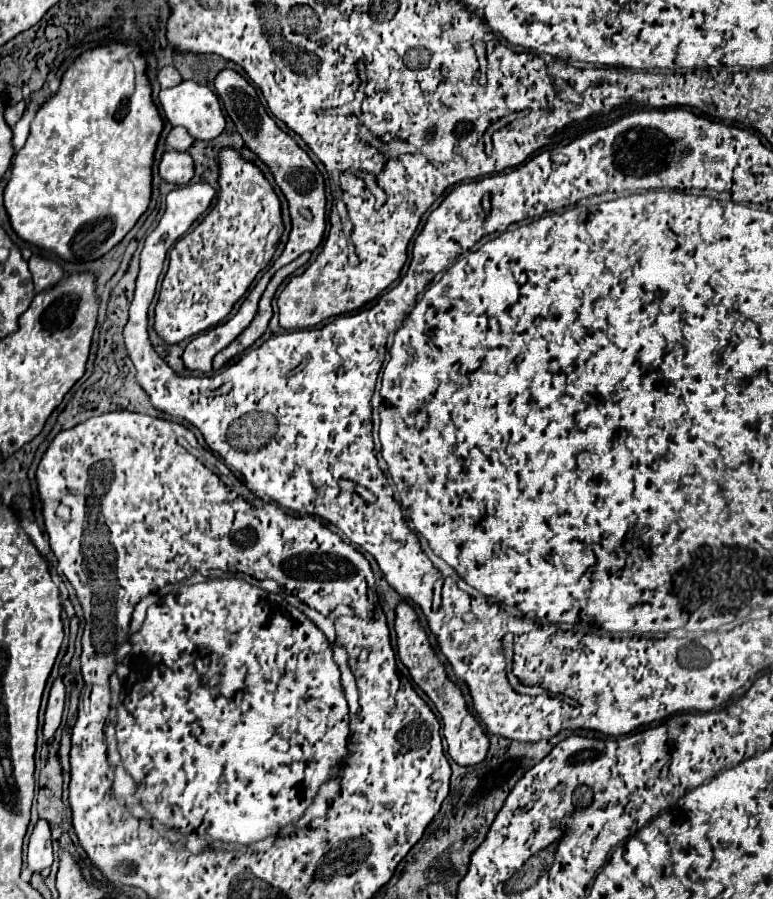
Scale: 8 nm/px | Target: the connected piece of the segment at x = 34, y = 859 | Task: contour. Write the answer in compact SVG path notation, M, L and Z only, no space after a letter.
M38 820L30 844L28 844L28 870L30 872L42 872L44 868L52 866L52 838L50 828L46 820Z

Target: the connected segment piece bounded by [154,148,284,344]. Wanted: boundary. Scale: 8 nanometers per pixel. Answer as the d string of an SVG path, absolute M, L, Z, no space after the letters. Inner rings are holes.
M234 148L220 150L220 194L218 204L210 214L186 236L182 236L170 252L170 268L164 276L160 298L156 304L156 332L168 342L182 342L192 338L210 326L222 322L232 306L244 296L256 274L270 262L280 236L284 232L280 220L280 200L274 194L262 172L248 160L244 160Z

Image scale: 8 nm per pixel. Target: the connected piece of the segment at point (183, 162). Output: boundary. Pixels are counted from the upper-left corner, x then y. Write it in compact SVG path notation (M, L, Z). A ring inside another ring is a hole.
M168 150L160 162L160 176L172 184L188 184L194 176L194 160L188 152Z

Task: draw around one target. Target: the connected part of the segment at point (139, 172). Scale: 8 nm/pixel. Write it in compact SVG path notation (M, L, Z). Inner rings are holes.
M132 42L96 46L68 66L58 92L36 112L30 136L14 158L12 176L4 190L4 206L22 240L52 250L68 262L92 262L110 252L148 210L152 162L164 122L152 100L146 66L142 48Z

